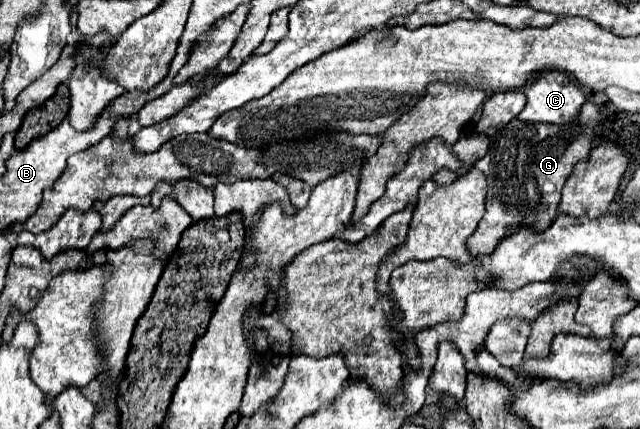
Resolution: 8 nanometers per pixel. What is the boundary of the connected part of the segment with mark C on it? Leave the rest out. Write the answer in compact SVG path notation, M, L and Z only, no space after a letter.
M541 73L537 81L529 81L525 97L527 105L517 115L525 123L573 123L585 103L585 95L579 85L569 81L565 73Z

